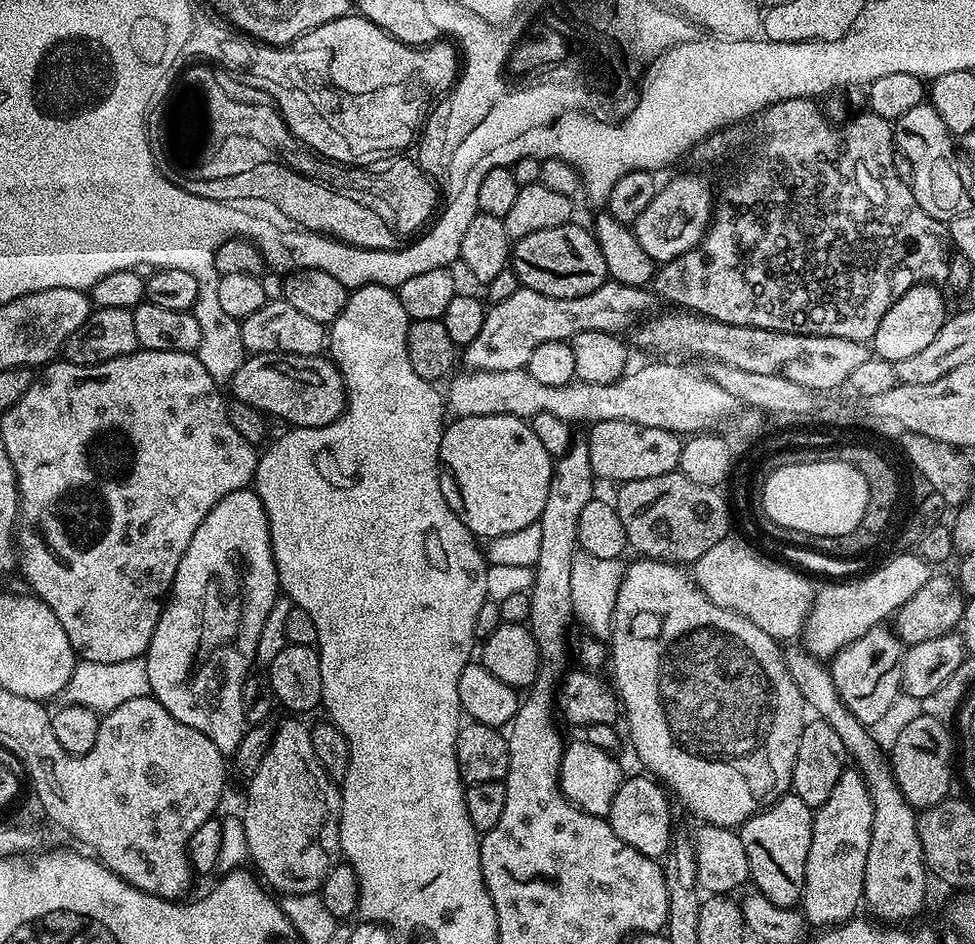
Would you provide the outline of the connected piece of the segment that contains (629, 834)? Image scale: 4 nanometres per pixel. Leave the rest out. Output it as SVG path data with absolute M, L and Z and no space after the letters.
M644 776L621 779L620 789L618 794L614 794L614 802L606 819L614 834L618 834L618 838L622 838L626 846L634 846L634 850L646 856L660 858L663 852L665 855L669 851L674 840L672 812L668 809L669 797L665 789L655 779Z

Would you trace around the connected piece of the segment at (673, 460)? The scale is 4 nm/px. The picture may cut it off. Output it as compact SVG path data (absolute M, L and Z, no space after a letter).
M597 420L586 433L592 475L597 481L657 478L680 467L682 440L677 433L658 426L638 426L629 420Z

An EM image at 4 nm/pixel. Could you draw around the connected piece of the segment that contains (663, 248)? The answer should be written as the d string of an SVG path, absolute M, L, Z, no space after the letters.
M676 176L656 193L654 202L642 210L634 231L642 250L653 262L667 262L685 256L704 239L714 211L714 191L700 176Z

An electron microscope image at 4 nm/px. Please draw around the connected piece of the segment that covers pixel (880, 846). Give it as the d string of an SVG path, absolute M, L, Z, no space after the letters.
M803 646L787 649L784 652L784 665L794 678L794 686L798 686L798 694L802 694L805 705L812 708L819 719L825 720L834 730L838 730L838 738L842 738L842 746L849 757L856 759L854 764L855 771L859 772L860 777L864 780L864 785L868 787L868 793L874 806L874 826L870 830L870 848L866 850L866 872L864 874L864 898L863 903L868 904L868 908L873 917L880 922L912 922L912 920L924 908L924 899L928 896L929 873L926 871L924 862L924 851L920 845L920 835L918 834L917 809L908 804L904 795L898 790L896 779L892 773L892 766L889 757L880 749L880 744L871 736L869 725L858 722L854 714L842 702L838 694L838 688L834 686L831 667L824 663L819 657L811 656L808 649Z

